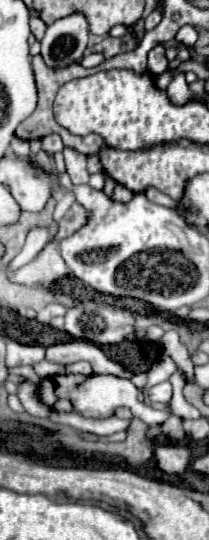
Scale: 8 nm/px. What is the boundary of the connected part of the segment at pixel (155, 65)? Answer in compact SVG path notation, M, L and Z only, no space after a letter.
M164 44L154 46L154 50L150 50L150 54L148 54L148 68L154 76L162 74L168 68L168 62L162 62L162 56L166 56L166 46Z

